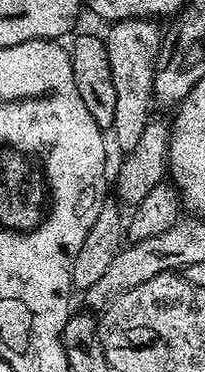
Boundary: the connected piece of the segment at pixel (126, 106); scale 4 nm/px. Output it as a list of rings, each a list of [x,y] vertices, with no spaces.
[[[151,18],[138,20],[117,20],[105,32],[105,50],[109,54],[109,71],[113,73],[113,90],[117,93],[117,111],[113,114],[113,126],[110,131],[115,135],[115,144],[120,153],[126,154],[141,142],[153,114],[153,82],[155,81],[155,63],[163,45],[162,27],[158,28]]]

